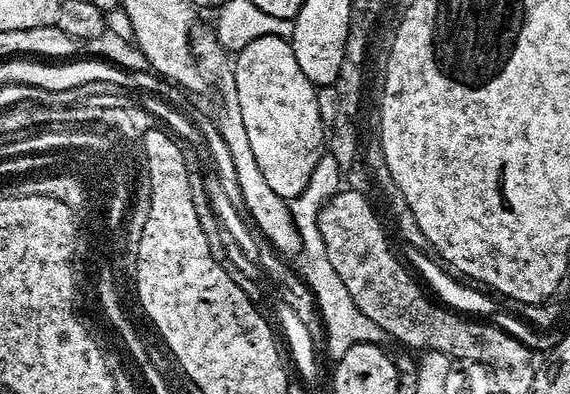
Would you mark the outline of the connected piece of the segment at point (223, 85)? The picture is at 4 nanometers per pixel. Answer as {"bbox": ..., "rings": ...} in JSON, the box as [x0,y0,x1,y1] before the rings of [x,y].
{"bbox":[192,35,295,239],"rings":[[[207,35],[207,37],[194,36],[192,38],[192,53],[195,55],[195,60],[199,62],[200,69],[210,80],[211,77],[215,80],[220,95],[225,97],[223,118],[219,117],[217,124],[224,143],[227,145],[226,156],[231,157],[231,165],[235,168],[235,181],[239,184],[239,193],[243,196],[244,203],[251,208],[251,217],[255,220],[255,223],[253,222],[254,228],[264,229],[269,235],[267,237],[271,239],[285,236],[287,229],[289,231],[295,229],[295,220],[291,218],[288,202],[278,197],[272,187],[269,187],[257,165],[257,161],[253,157],[252,146],[249,144],[245,127],[242,126],[237,87],[234,83],[232,58],[211,35]]]}

